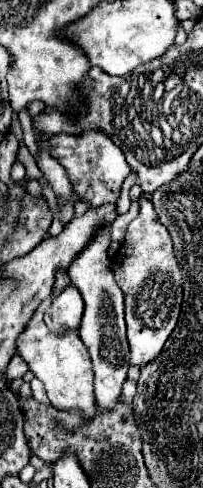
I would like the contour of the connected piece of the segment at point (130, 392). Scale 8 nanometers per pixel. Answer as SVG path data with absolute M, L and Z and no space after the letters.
M127 378L122 388L122 400L125 404L132 407L133 398L136 395L137 382Z

